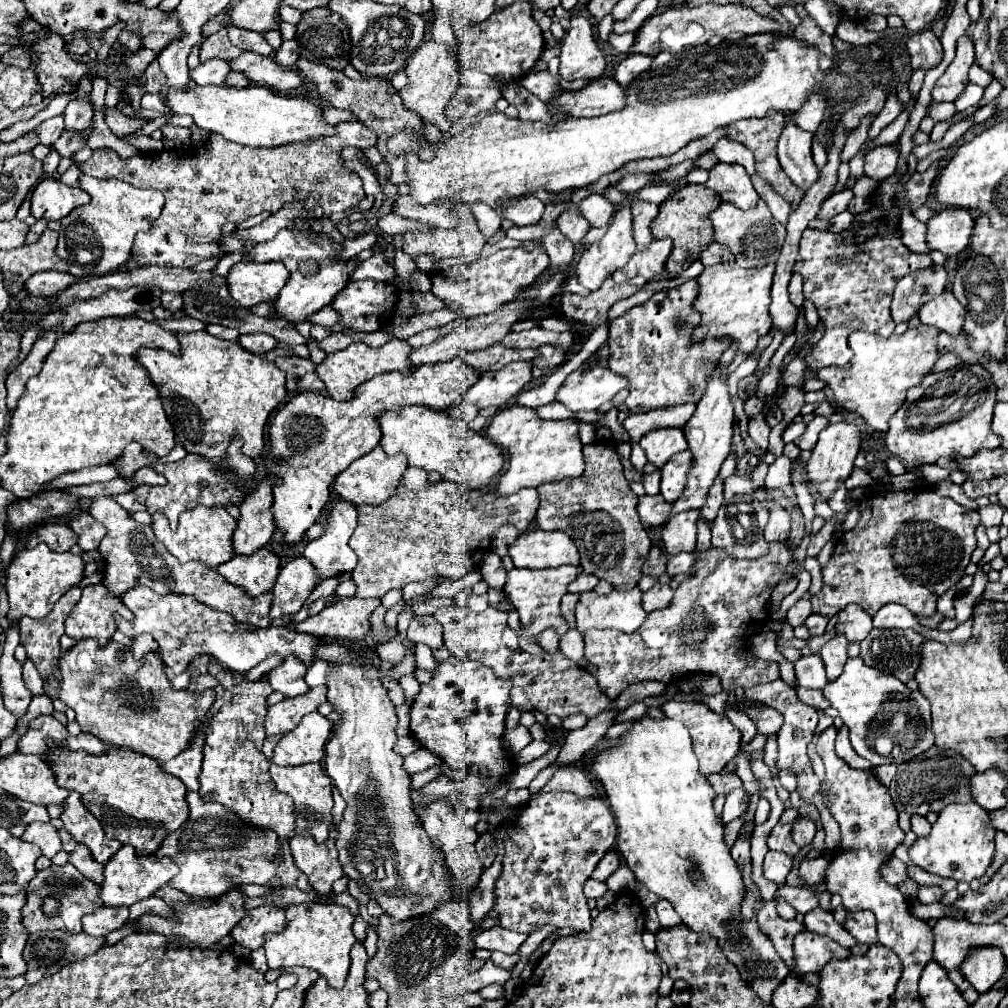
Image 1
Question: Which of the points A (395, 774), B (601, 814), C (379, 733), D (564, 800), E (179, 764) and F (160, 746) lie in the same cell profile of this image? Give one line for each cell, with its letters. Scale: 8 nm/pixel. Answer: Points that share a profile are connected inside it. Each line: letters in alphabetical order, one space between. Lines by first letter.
A C
B D
E
F

